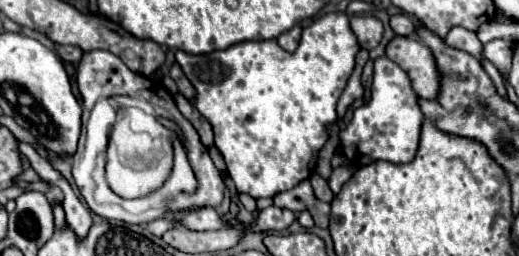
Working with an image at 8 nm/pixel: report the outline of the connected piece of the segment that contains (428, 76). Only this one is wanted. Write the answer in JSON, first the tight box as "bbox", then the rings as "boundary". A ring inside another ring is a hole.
{"bbox":[387,35,437,99],"boundary":[[[395,35],[387,43],[387,57],[395,61],[411,79],[413,91],[421,99],[437,97],[437,69],[433,55],[415,37]]]}

